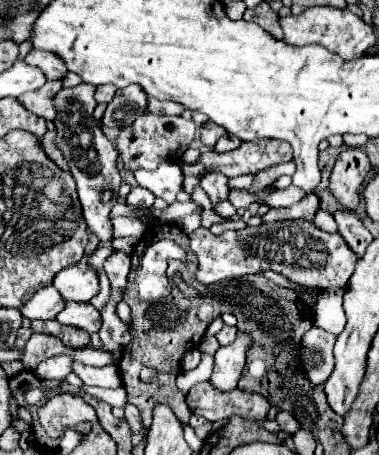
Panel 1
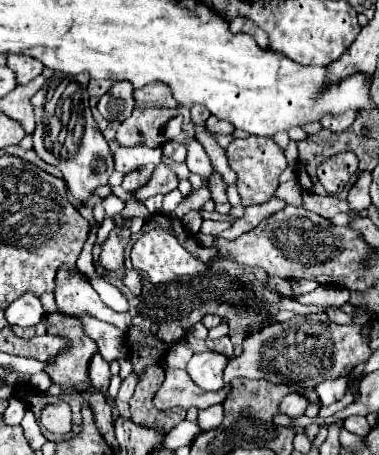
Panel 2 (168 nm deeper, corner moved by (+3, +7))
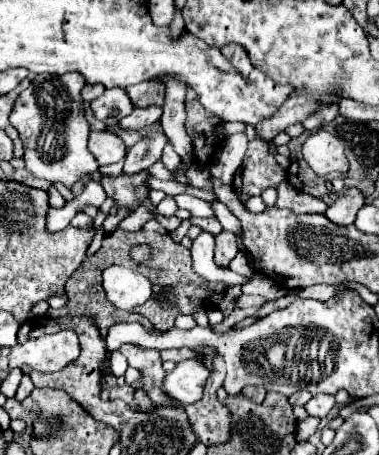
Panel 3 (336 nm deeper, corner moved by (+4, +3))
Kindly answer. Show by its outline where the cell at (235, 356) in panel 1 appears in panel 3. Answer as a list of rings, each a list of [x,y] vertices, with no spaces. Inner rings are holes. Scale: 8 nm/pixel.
[[[185,359],[171,373],[167,373],[163,381],[163,391],[181,405],[189,405],[203,397],[207,377],[209,369],[203,361]]]

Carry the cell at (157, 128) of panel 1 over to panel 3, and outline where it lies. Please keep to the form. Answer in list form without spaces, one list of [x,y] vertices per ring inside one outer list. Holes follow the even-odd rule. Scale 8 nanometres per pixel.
[[[151,105],[151,107],[145,107],[145,109],[135,107],[131,111],[131,115],[123,117],[119,121],[119,125],[121,125],[123,131],[139,131],[139,129],[145,129],[145,127],[151,127],[153,123],[157,123],[161,119],[161,113],[163,113],[163,109],[157,107],[157,105]]]

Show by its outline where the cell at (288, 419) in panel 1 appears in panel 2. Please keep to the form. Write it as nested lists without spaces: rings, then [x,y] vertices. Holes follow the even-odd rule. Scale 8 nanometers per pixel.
[[[292,391],[284,397],[284,401],[280,403],[280,411],[288,417],[302,417],[304,415],[304,409],[308,407],[308,397],[300,391]]]

